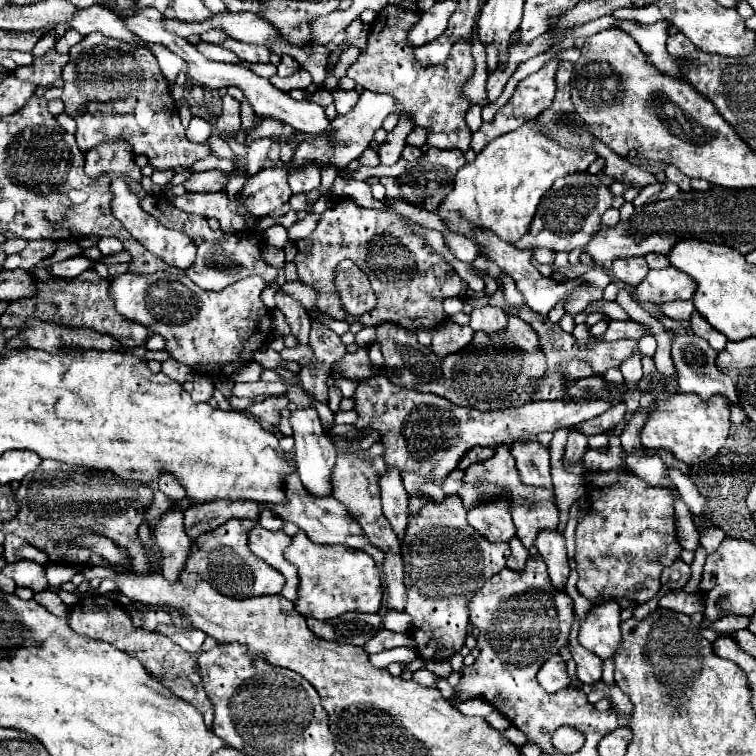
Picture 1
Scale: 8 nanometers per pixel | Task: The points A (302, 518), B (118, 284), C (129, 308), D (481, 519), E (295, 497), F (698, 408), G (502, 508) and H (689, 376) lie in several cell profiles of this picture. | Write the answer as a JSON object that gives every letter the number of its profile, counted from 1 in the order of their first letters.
{"A":1,"B":2,"C":2,"D":3,"E":1,"F":4,"G":3,"H":5}

